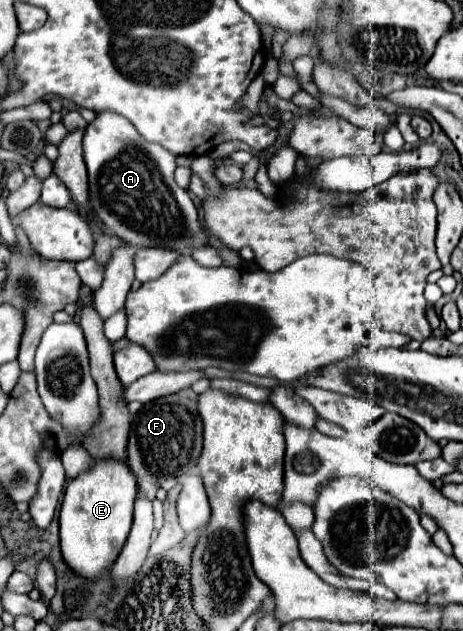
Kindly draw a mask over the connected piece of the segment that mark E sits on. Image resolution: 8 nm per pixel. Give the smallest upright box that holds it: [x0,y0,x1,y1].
[59,459,135,579]

